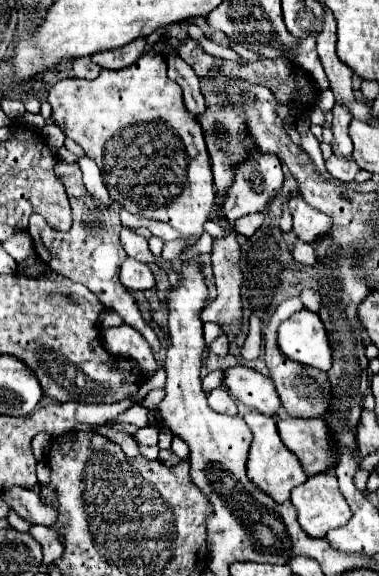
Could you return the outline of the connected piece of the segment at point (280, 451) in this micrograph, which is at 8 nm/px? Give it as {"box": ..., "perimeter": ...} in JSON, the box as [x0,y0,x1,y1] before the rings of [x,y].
{"box":[245,412,307,504],"perimeter":[[[249,412],[245,414],[245,422],[253,432],[253,444],[251,444],[249,462],[247,462],[247,476],[251,478],[251,482],[255,482],[255,486],[259,486],[259,490],[265,490],[267,496],[283,504],[291,498],[291,490],[307,480],[307,474],[299,466],[299,458],[295,458],[295,454],[289,452],[287,446],[281,442],[275,418],[263,416],[259,412]]]}

